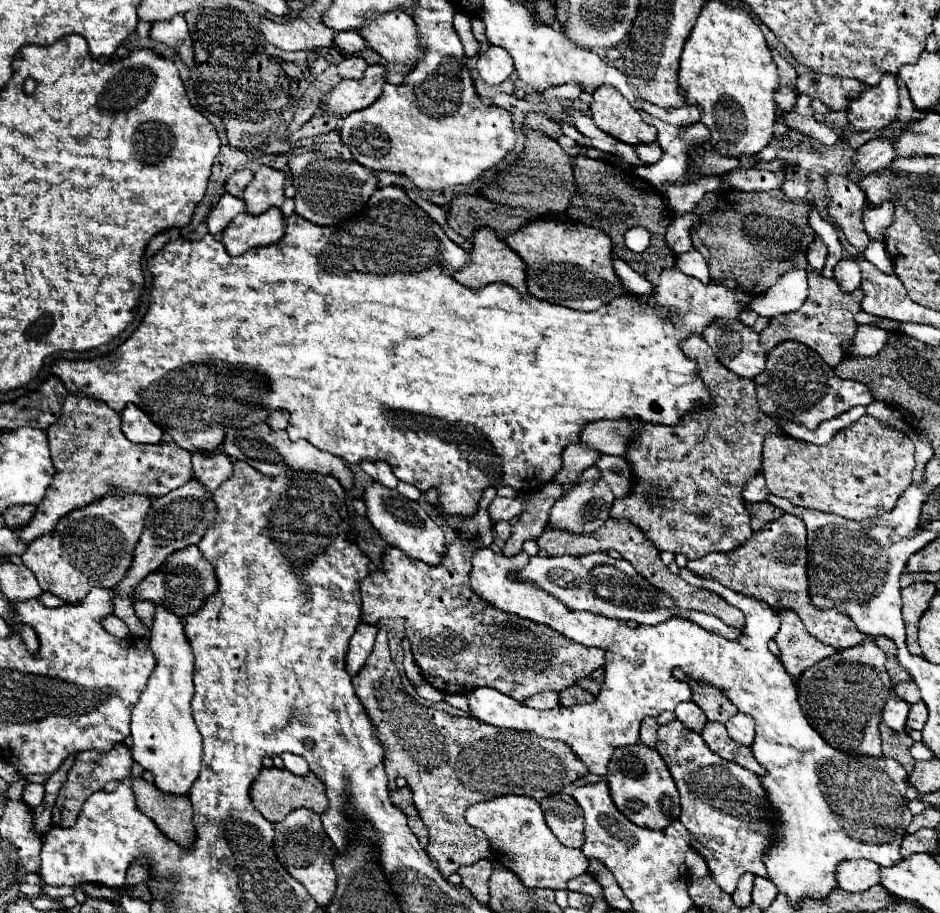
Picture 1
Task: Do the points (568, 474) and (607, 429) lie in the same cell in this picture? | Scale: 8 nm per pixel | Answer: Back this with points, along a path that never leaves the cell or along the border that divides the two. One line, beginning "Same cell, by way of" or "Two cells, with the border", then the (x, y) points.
Two cells, with the border (579, 441), (580, 443), (584, 443), (585, 446), (593, 447), (595, 450), (597, 450), (597, 452), (600, 452), (600, 454)

